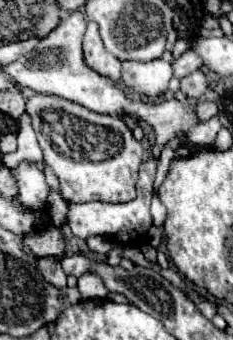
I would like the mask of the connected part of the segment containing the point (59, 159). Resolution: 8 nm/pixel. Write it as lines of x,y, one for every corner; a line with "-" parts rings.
35,94
27,100
27,112
33,118
33,128
43,150
43,160
59,180
59,192
63,200
67,202
99,200
99,202
117,204
135,198
135,184
137,184
139,166
143,162
141,160
143,148
141,142
133,138
131,130
127,130
121,118
113,118
109,114
97,114
87,110
85,106
63,100
59,96
43,96
43,94

